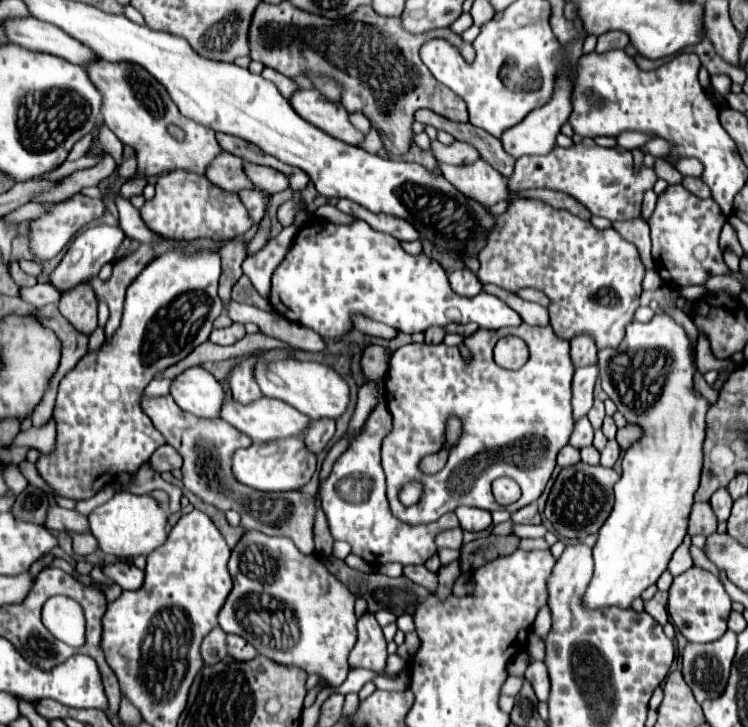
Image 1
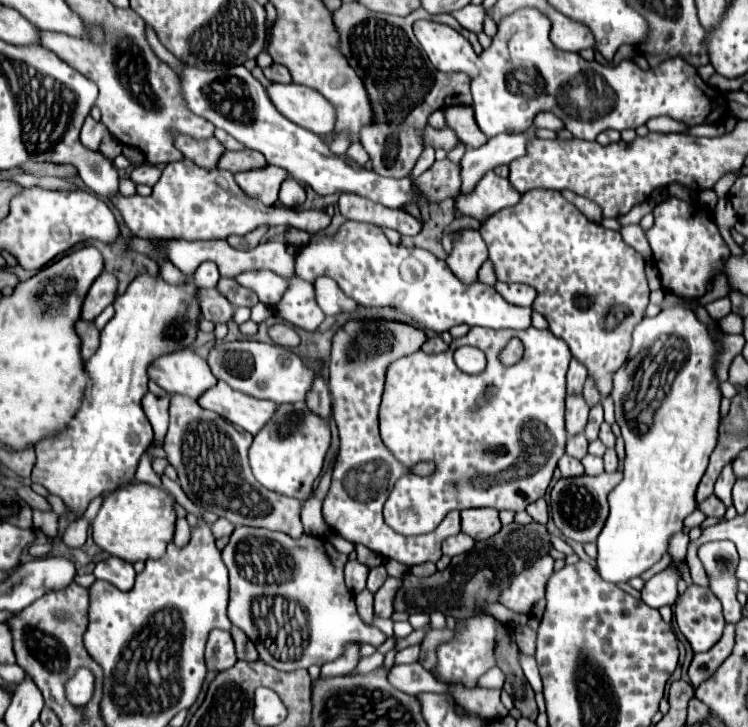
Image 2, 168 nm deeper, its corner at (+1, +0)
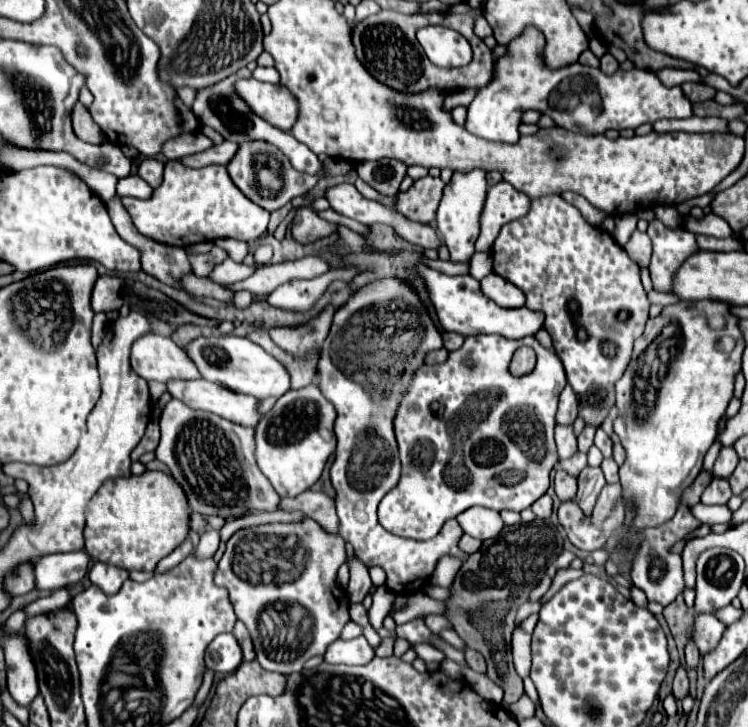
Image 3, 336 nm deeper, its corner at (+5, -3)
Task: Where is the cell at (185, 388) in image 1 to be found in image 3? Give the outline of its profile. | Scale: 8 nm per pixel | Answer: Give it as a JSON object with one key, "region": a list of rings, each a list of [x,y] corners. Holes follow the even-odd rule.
{"region":[[[156,333],[144,335],[132,345],[130,363],[142,379],[160,381],[164,385],[174,379],[192,381],[202,377],[184,349],[172,339]]]}

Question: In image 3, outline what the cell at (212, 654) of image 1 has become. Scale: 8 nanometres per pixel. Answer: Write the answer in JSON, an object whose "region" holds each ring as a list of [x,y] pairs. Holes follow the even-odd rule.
{"region":[[[232,633],[218,635],[206,649],[206,669],[220,671],[220,673],[232,673],[242,661],[242,651],[238,641]]]}

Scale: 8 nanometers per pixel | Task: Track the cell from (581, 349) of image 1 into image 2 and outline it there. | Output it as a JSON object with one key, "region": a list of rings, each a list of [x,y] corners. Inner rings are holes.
{"region":[[[572,360],[570,362],[570,370],[568,370],[568,386],[566,386],[566,392],[568,394],[582,394],[586,376],[588,376],[586,374],[586,368],[578,360]]]}

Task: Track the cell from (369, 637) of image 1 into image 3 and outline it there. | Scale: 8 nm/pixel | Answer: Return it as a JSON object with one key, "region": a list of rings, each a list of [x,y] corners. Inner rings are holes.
{"region":[[[356,557],[350,559],[350,583],[348,583],[348,599],[352,605],[362,603],[362,599],[370,593],[372,581],[368,575],[368,567]]]}

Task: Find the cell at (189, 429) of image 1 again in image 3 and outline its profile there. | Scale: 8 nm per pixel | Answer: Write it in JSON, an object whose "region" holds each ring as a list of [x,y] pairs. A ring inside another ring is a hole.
{"region":[[[170,399],[160,417],[160,445],[156,459],[168,465],[176,483],[184,489],[192,511],[224,519],[244,517],[248,511],[276,511],[280,495],[258,471],[254,459],[254,429],[226,421],[214,413],[194,411],[178,399]]]}

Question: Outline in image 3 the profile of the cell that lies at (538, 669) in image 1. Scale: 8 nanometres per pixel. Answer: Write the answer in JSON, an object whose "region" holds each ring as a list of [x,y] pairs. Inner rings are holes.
{"region":[[[520,627],[514,629],[512,635],[512,657],[518,675],[524,679],[530,673],[530,635],[524,633]]]}

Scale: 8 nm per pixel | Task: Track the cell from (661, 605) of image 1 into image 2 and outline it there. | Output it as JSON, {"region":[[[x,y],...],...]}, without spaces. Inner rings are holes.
{"region":[[[668,566],[666,570],[654,574],[642,588],[642,600],[652,606],[672,606],[678,598],[678,580],[682,578],[682,572],[676,566]]]}

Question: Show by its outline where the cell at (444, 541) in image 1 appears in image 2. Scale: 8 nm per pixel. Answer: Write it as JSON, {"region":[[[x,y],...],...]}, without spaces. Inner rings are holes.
{"region":[[[460,532],[460,534],[450,536],[450,538],[444,540],[444,544],[442,544],[442,552],[444,552],[446,556],[456,556],[456,554],[464,554],[464,552],[472,550],[474,544],[476,544],[474,538],[470,538],[468,534]]]}

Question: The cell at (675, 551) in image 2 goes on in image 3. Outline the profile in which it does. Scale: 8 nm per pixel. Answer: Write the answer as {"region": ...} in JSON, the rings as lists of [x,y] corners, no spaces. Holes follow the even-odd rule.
{"region":[[[698,503],[690,511],[694,513],[694,517],[700,523],[710,523],[710,525],[714,525],[714,523],[730,525],[730,517],[732,517],[732,511],[726,505],[720,507],[720,505],[702,505],[702,503]]]}

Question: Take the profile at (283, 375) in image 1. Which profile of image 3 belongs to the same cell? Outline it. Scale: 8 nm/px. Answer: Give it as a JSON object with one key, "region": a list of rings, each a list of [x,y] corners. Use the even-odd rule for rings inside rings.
{"region":[[[198,337],[188,347],[188,357],[196,363],[198,371],[204,379],[218,383],[230,391],[252,395],[256,399],[268,399],[268,397],[282,397],[290,389],[290,373],[288,369],[270,353],[266,353],[260,345],[252,343],[244,337]]]}

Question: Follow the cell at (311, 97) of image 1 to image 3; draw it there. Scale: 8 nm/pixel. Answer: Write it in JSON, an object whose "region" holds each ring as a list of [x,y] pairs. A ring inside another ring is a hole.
{"region":[[[238,79],[236,89],[240,89],[244,101],[248,101],[248,105],[252,105],[260,117],[278,129],[290,131],[298,121],[298,101],[292,93],[288,93],[286,87],[262,83],[256,79]]]}

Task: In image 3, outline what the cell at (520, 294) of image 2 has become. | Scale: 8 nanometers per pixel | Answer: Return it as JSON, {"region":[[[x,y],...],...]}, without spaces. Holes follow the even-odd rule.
{"region":[[[490,273],[480,283],[482,283],[484,295],[488,295],[500,307],[522,307],[524,301],[526,301],[522,289],[518,289],[510,281],[500,279],[496,273]]]}

